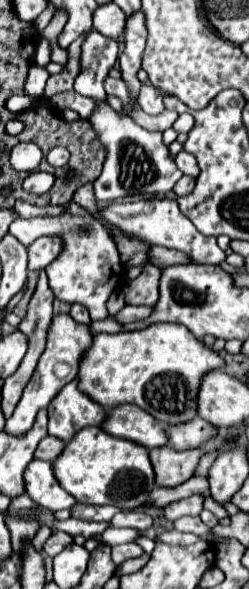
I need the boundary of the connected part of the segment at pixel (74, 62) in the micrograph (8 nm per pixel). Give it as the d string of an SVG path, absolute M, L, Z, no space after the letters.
M89 31L83 33L68 47L67 53L69 53L69 61L65 63L65 67L63 67L63 71L61 71L59 75L51 75L51 79L47 81L45 99L49 99L49 97L55 95L55 93L63 93L63 91L71 91L71 89L73 89L73 81L75 81L75 77L77 77L77 73L79 73L81 69L81 45L88 33Z

